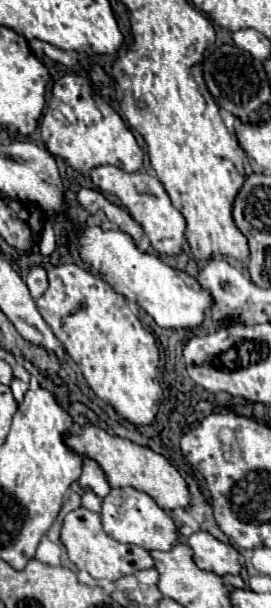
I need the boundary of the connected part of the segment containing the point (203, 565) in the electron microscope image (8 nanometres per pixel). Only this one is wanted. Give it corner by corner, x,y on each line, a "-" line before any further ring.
194,532
188,538
188,544
194,552
194,562
200,570
214,572
218,576
224,574
238,574
240,572
240,562
238,562
238,552
220,540
216,540
208,532

